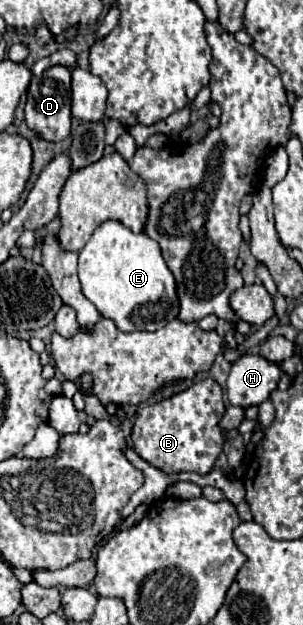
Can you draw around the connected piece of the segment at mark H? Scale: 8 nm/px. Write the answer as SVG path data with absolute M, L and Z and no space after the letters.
M242 355L228 375L226 393L230 405L250 407L260 405L270 397L280 381L282 369L260 355Z

